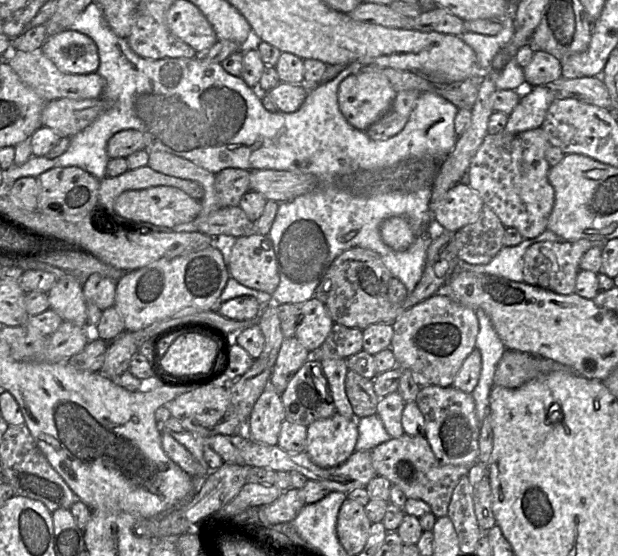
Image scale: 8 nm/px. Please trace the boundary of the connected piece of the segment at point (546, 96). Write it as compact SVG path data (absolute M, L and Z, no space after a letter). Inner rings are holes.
M525 84L521 91L521 99L508 114L507 124L502 132L515 134L540 127L549 106L557 98L557 95L544 85Z

